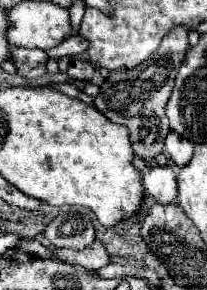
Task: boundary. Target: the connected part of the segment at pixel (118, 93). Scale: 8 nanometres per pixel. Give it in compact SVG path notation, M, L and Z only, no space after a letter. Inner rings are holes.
M172 29L160 43L160 49L134 69L110 73L100 85L100 93L94 97L94 107L104 113L112 123L120 123L130 131L134 153L142 159L154 159L164 149L164 139L170 131L168 117L164 113L166 103L174 89L176 73L184 61L188 45L188 29Z

